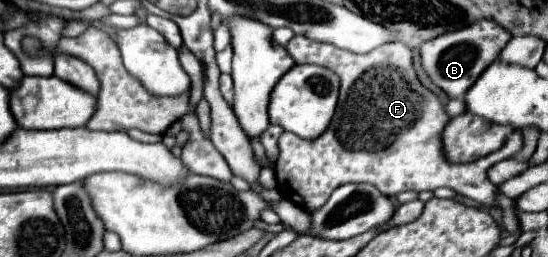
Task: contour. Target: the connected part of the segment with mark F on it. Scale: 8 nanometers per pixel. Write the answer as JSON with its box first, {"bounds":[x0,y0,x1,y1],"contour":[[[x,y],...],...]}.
{"bounds":[275,36,521,208],"contour":[[[293,36],[285,50],[295,64],[325,66],[341,78],[337,110],[329,128],[317,140],[305,140],[293,136],[293,132],[283,132],[279,138],[275,174],[285,200],[301,208],[317,208],[329,200],[335,188],[369,182],[385,196],[395,196],[403,190],[421,192],[447,186],[483,206],[495,204],[497,186],[487,180],[487,170],[495,162],[511,158],[521,148],[521,132],[511,132],[497,154],[487,154],[481,162],[447,162],[441,150],[441,132],[449,116],[439,98],[419,84],[411,66],[413,52],[407,46],[385,44],[369,54],[353,54],[333,44]]]}

